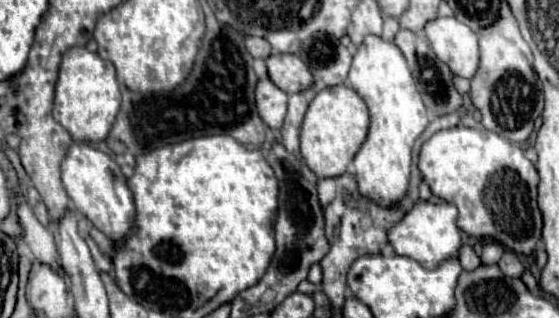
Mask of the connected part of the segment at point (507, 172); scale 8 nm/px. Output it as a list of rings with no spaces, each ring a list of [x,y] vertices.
[[[458,125],[458,127],[434,133],[422,145],[420,157],[418,157],[418,169],[434,195],[458,207],[456,223],[464,233],[478,239],[490,235],[514,253],[528,255],[534,251],[536,243],[540,241],[540,229],[542,229],[542,215],[536,205],[538,173],[536,173],[536,167],[524,157],[518,145],[506,141],[494,131],[488,131],[482,127],[472,129],[472,127]]]

